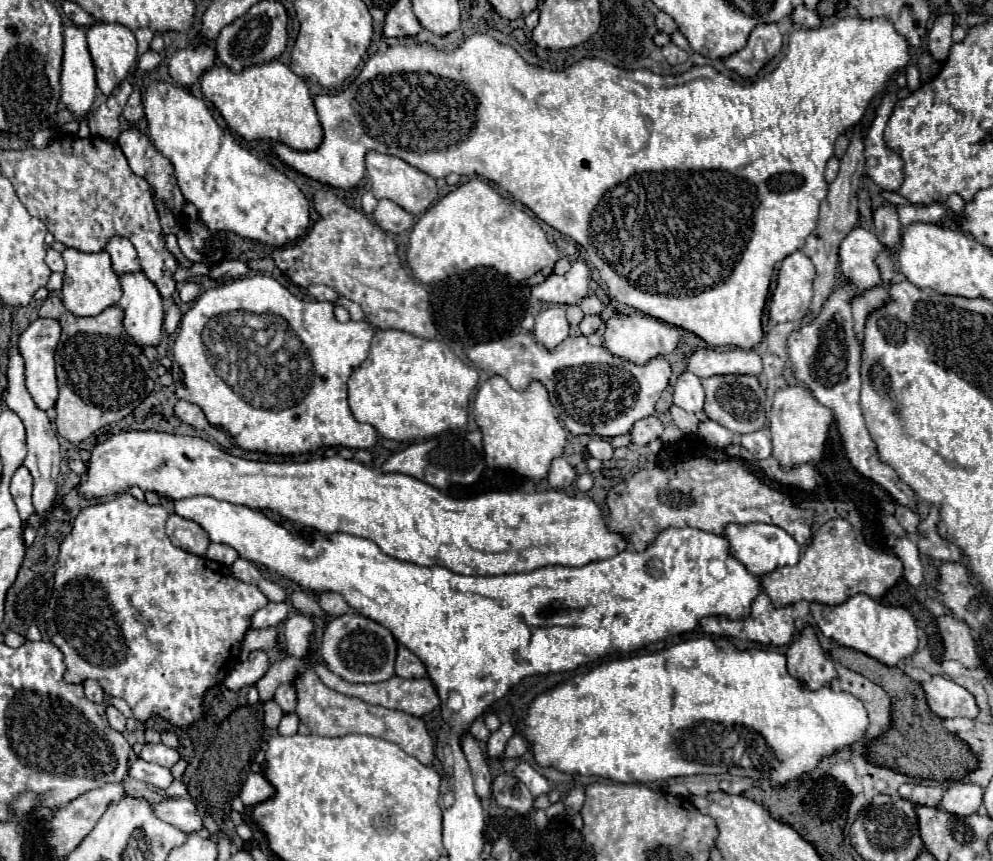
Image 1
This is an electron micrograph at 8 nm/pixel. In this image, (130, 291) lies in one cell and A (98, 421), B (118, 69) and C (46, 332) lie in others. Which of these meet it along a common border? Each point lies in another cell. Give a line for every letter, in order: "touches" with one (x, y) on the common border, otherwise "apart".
A: touches (125, 330)
B: apart
C: apart

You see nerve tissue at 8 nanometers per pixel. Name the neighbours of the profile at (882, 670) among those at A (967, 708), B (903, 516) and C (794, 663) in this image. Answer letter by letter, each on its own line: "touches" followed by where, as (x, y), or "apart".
A: touches (928, 704)
B: apart
C: touches (830, 658)

